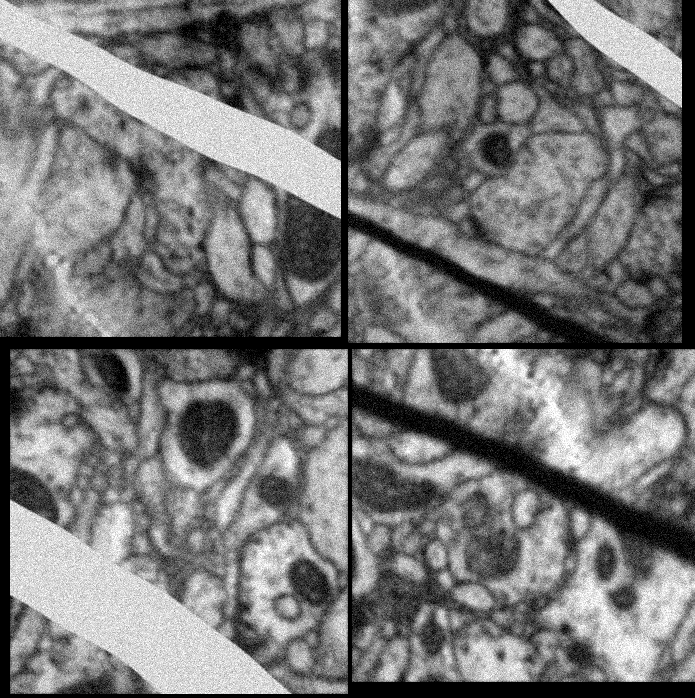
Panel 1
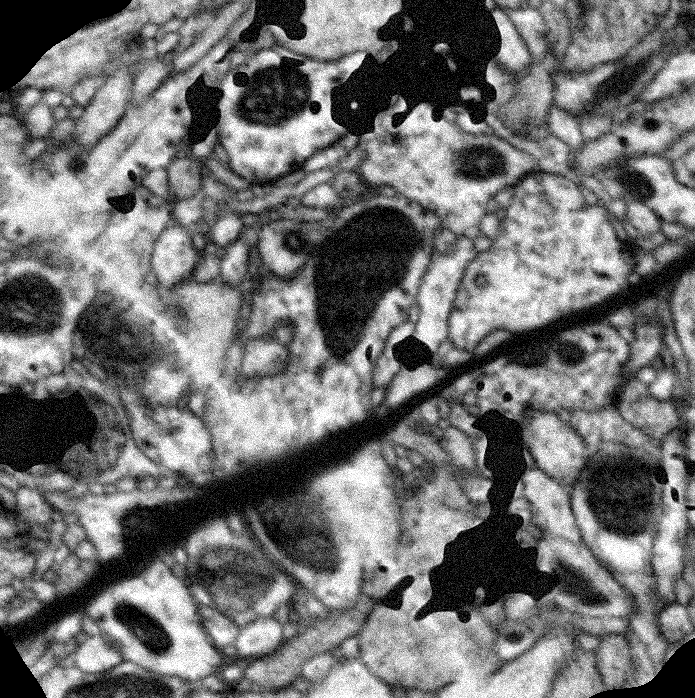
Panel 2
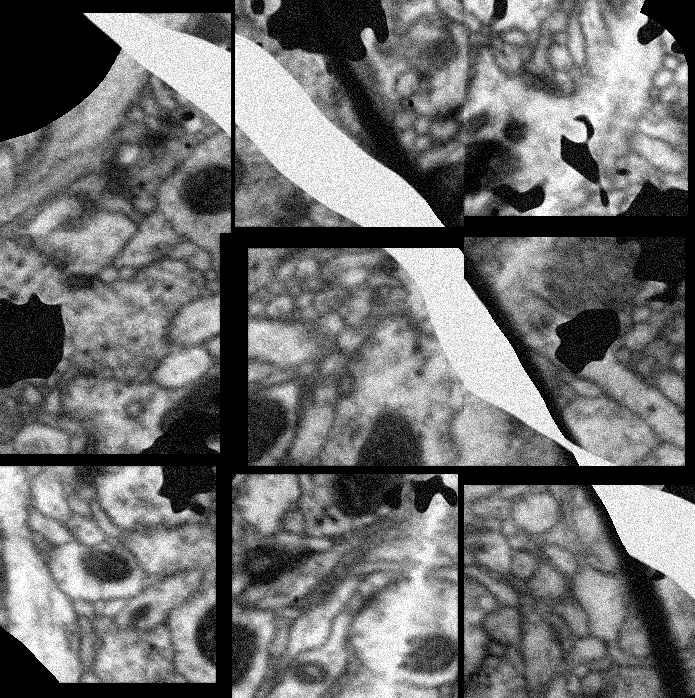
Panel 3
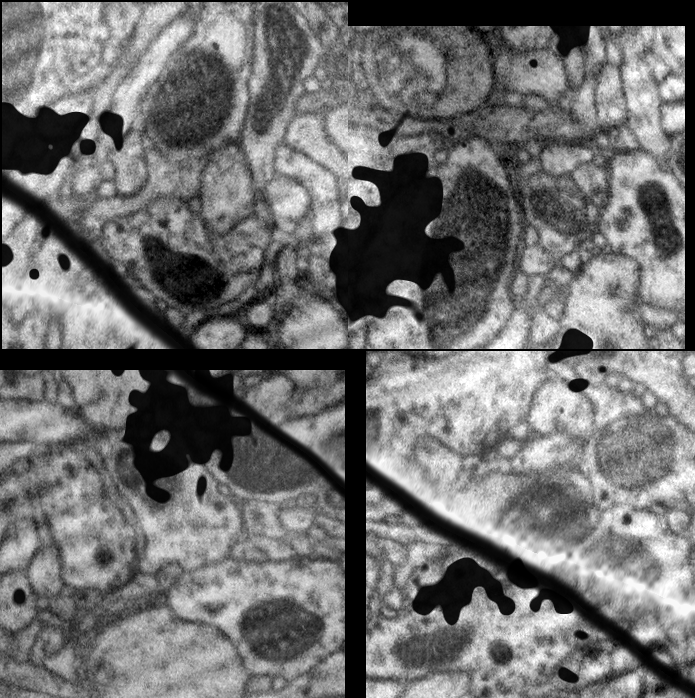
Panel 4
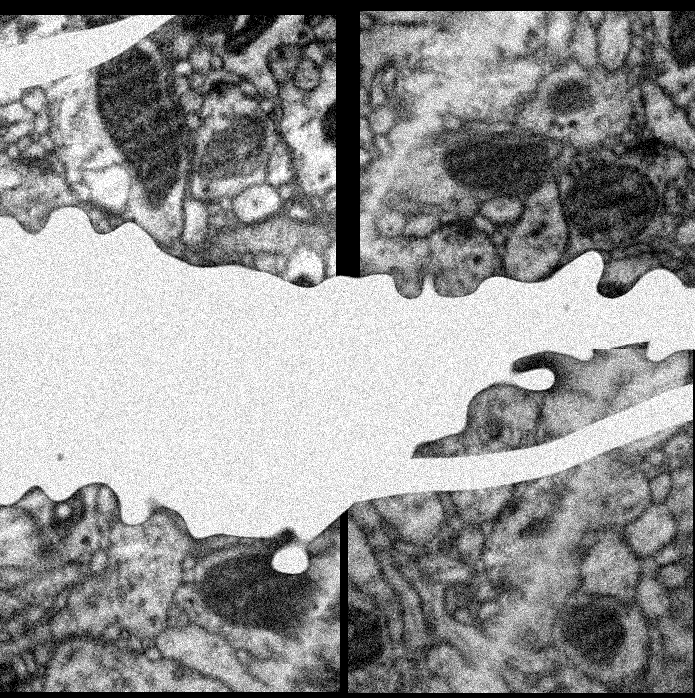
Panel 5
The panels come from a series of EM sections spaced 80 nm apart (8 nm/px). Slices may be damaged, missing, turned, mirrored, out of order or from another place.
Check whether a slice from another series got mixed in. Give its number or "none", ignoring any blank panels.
none

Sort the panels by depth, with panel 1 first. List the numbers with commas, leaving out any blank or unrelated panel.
1, 3, 5, 2, 4

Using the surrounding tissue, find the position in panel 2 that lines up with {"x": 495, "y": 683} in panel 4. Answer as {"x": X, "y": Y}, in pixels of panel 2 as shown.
{"x": 65, "y": 136}

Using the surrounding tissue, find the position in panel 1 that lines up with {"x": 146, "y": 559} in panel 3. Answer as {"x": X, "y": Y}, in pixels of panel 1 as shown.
{"x": 116, "y": 396}

